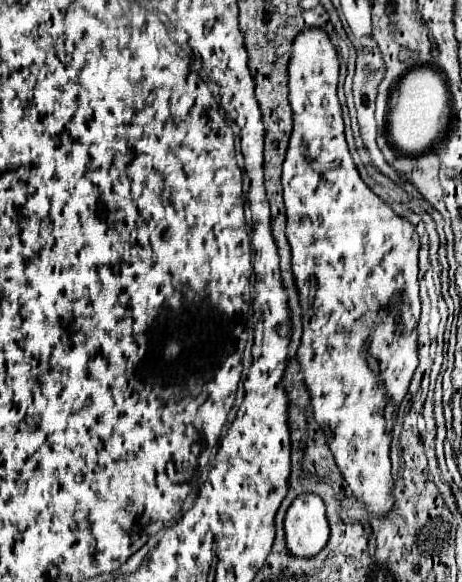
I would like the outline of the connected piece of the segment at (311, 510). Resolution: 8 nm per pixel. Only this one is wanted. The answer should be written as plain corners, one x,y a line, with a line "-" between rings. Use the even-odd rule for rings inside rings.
299,495
285,513
285,543
295,557
317,555
329,539
325,505
317,495

